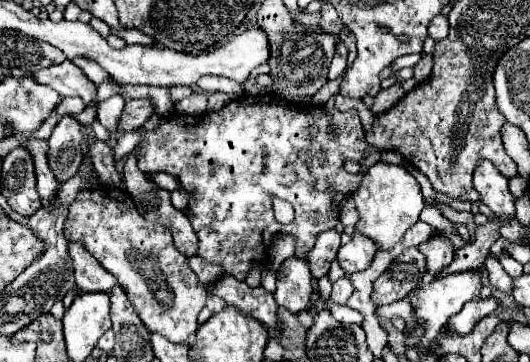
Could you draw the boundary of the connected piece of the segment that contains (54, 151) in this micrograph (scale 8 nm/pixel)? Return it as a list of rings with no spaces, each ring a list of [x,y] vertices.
[[[64,116],[48,138],[48,164],[58,182],[66,182],[78,172],[82,164],[80,142],[80,124],[74,118]]]

